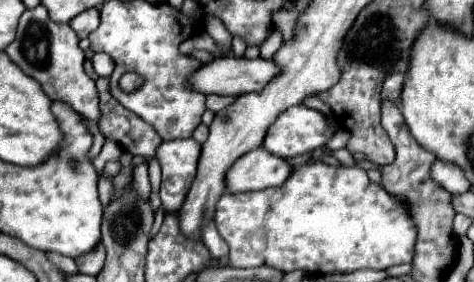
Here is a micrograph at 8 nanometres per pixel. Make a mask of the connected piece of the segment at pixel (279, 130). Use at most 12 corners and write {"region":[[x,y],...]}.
{"region":[[289,107],[269,127],[263,147],[297,157],[327,145],[323,113]]}

